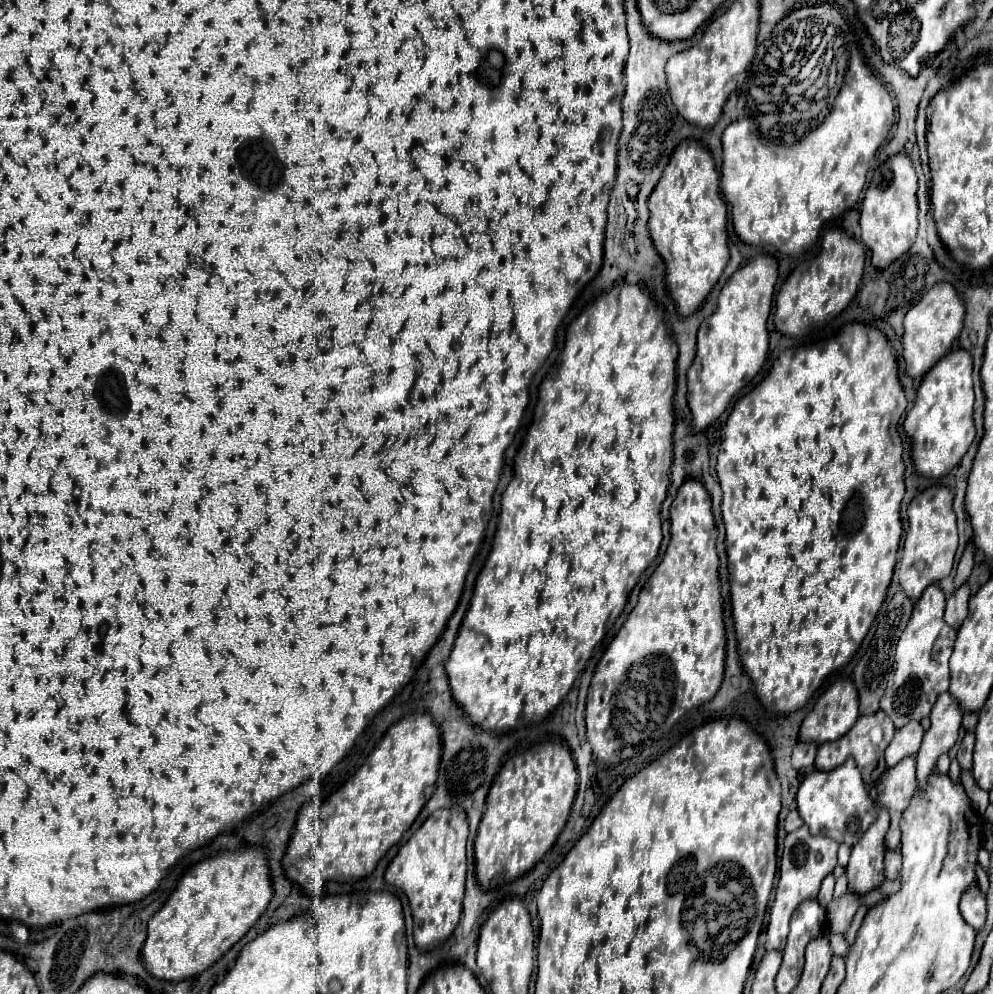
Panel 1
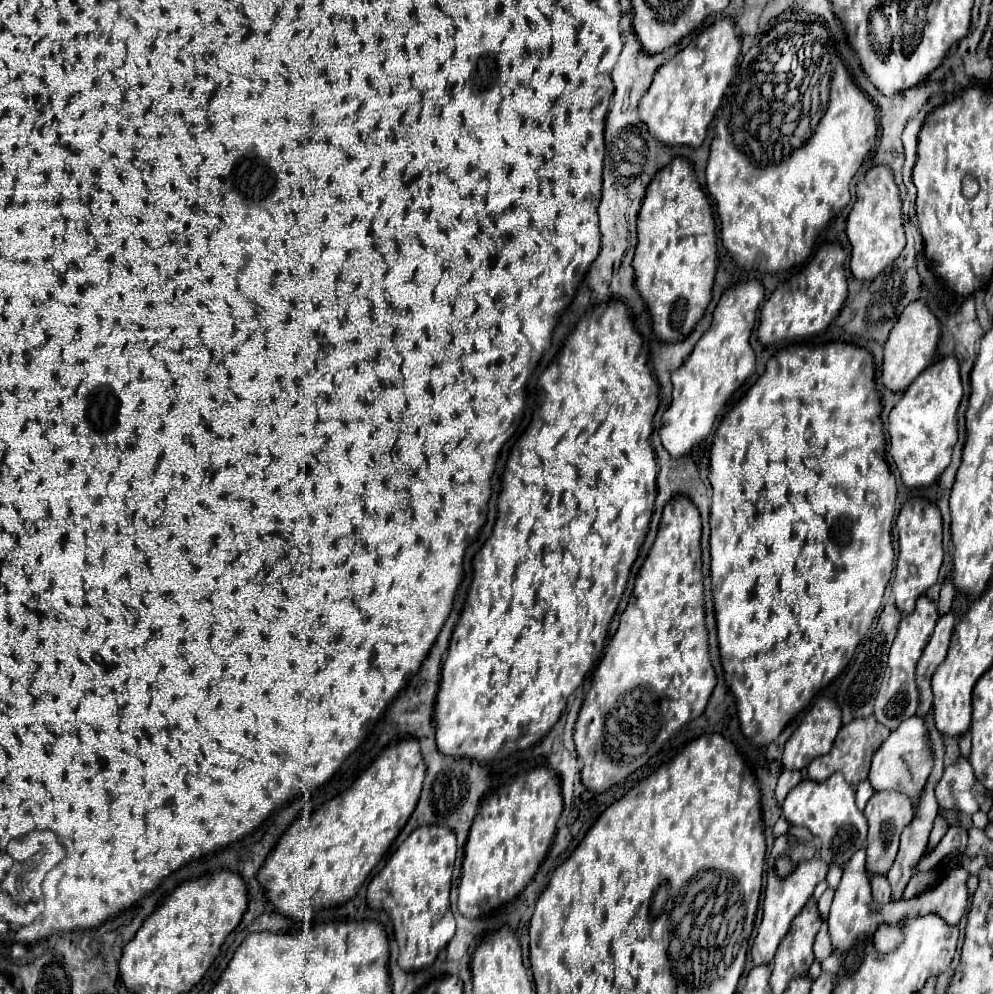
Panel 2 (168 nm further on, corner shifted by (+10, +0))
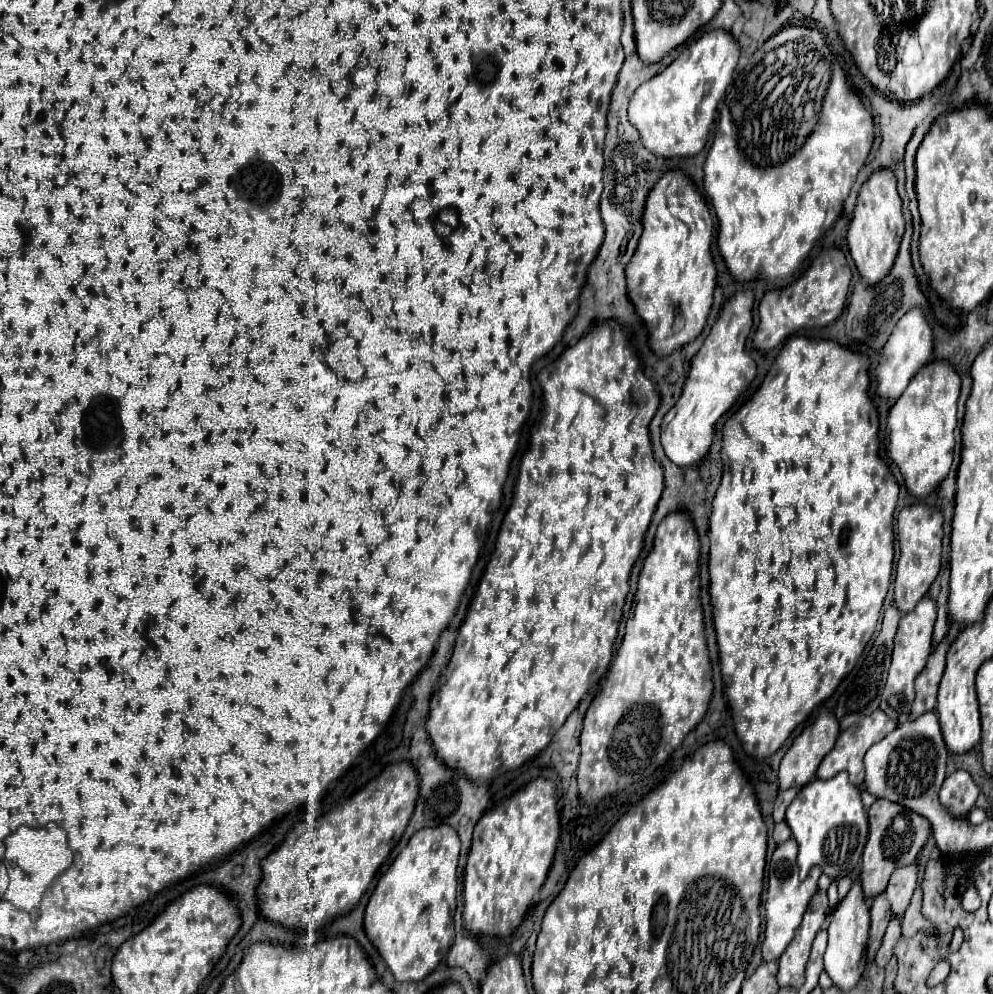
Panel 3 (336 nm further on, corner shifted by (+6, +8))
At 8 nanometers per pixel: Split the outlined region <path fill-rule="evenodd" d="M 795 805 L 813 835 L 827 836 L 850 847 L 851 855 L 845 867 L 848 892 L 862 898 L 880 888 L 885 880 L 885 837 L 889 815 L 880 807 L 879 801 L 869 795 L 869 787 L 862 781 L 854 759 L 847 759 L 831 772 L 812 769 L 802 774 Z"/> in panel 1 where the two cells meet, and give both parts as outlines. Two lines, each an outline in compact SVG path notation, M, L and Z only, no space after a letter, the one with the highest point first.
M851 758L831 772L812 769L802 774L795 805L813 835L827 836L836 843L846 844L850 849L859 843L862 835L877 819L874 798L869 795L869 787L862 781L860 771Z
M874 799L877 819L851 848L846 868L847 891L860 898L879 889L885 880L885 837L889 828L889 815Z

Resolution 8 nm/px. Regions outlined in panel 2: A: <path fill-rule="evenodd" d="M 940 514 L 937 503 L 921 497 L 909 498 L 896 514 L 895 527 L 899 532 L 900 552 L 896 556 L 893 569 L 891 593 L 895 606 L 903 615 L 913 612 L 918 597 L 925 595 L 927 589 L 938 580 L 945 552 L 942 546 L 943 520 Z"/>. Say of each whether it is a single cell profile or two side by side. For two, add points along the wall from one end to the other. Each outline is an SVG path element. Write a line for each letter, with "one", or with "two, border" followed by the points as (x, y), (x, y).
A: one

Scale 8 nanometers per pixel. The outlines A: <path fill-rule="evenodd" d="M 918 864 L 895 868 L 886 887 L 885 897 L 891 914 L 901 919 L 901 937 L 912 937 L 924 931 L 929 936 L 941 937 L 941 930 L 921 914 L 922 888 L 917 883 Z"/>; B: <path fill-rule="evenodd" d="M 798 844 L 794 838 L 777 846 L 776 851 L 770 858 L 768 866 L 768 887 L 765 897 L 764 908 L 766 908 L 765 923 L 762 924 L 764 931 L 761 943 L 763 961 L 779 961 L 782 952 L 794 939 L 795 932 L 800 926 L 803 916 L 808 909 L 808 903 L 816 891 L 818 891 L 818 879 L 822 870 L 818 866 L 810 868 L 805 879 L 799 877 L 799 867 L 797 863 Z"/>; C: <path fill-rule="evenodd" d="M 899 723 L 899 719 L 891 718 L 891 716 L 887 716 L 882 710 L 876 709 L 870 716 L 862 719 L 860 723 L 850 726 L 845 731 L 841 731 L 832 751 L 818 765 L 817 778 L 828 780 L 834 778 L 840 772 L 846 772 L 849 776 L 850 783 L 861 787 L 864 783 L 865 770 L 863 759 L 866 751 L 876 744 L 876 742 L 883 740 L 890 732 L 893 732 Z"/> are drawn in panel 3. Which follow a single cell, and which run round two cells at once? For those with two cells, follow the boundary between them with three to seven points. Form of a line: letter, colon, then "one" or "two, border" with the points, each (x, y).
A: two, border (918, 884), (914, 888), (907, 908), (900, 918)
B: one
C: one

